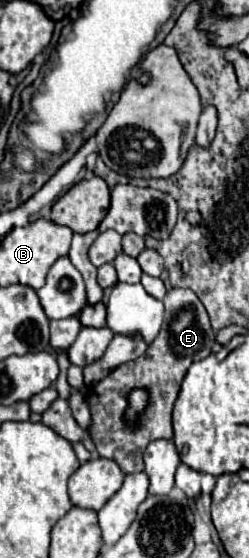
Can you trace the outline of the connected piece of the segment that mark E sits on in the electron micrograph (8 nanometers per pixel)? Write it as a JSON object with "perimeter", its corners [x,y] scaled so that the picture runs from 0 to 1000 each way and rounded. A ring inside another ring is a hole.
{"perimeter":[[[683,518],[659,532],[659,550],[659,582],[618,615],[602,615],[602,622],[586,625],[586,636],[522,651],[490,651],[490,658],[442,665],[426,679],[361,694],[345,711],[369,740],[369,762],[353,776],[386,797],[386,808],[402,812],[402,819],[466,826],[498,848],[578,844],[570,812],[602,790],[691,787],[691,733],[715,715],[731,679],[779,647],[803,647],[851,633],[851,618],[867,615],[867,597],[843,586],[827,554],[779,522]],[[538,694],[602,697],[602,726],[570,744],[562,769],[514,765],[490,754],[490,737],[506,733],[506,708]],[[546,815],[562,815],[562,826],[546,826]]]}

